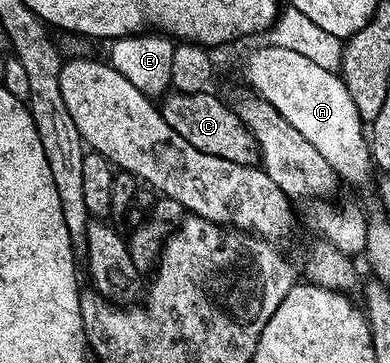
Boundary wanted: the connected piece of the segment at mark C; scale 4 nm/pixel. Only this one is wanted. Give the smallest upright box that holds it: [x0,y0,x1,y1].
[159,90,256,164]

